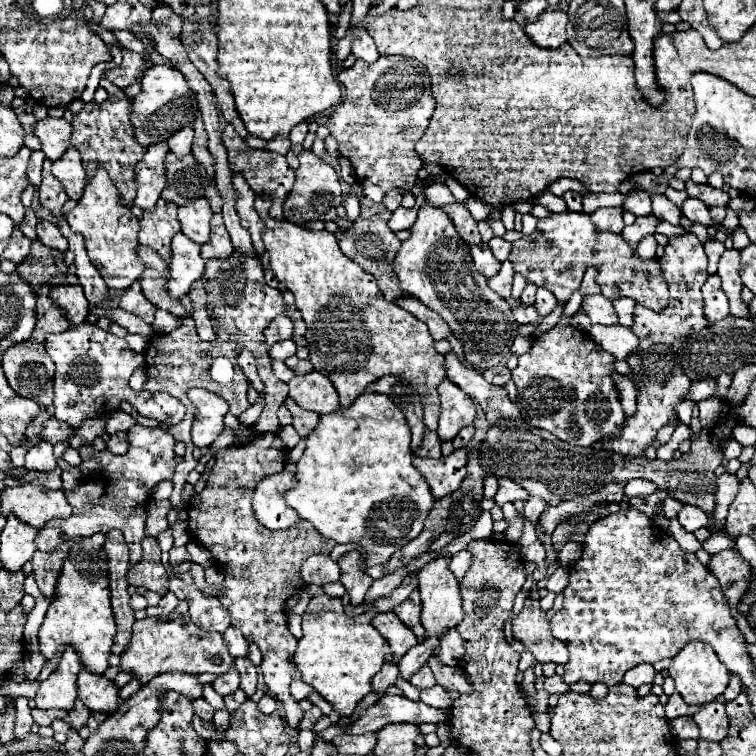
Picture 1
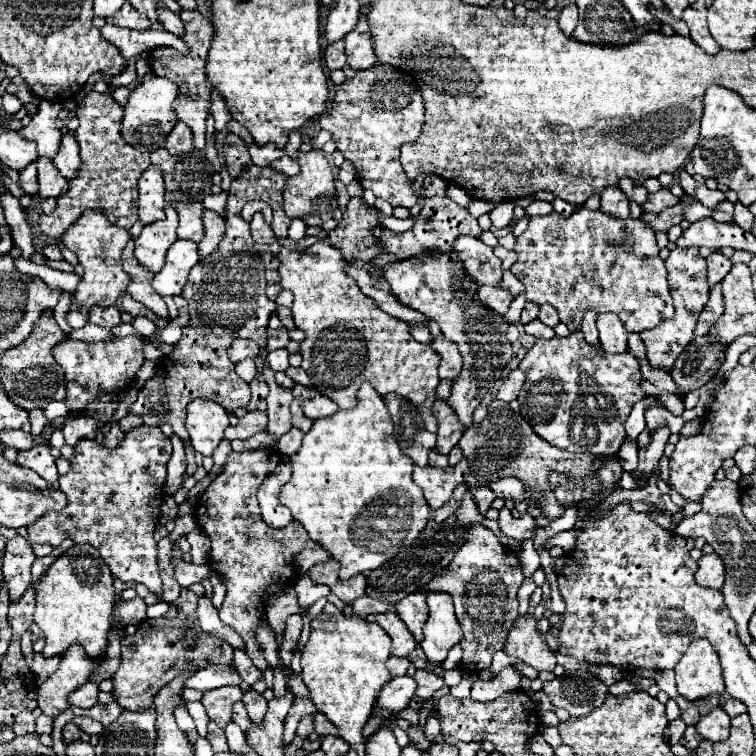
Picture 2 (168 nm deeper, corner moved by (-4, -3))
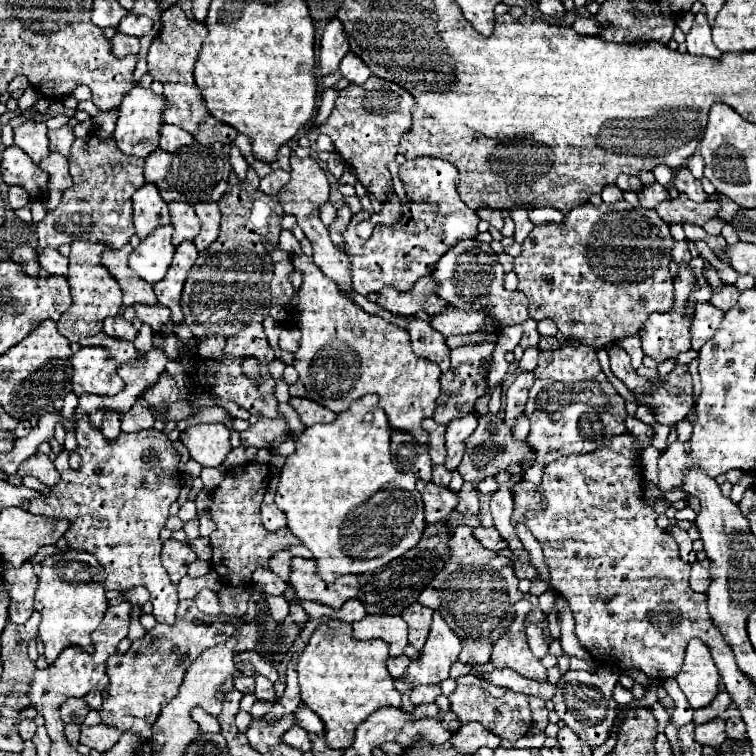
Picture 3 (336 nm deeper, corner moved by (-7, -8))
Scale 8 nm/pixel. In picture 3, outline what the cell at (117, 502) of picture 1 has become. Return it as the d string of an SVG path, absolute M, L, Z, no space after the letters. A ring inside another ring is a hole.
M84 416L76 424L76 440L78 454L82 456L80 468L70 468L68 454L58 454L54 460L56 470L60 472L60 482L54 486L54 496L36 498L30 502L28 512L38 516L48 516L48 520L72 520L72 528L64 534L64 540L72 550L84 550L98 558L98 562L106 568L106 590L128 590L132 586L144 586L150 592L150 602L154 604L154 618L164 624L174 622L174 612L178 606L176 586L172 586L162 562L160 550L162 542L158 540L158 532L164 528L168 520L168 508L178 498L182 480L178 472L180 454L168 436L160 430L140 430L134 434L120 434L116 442L110 442L90 424L90 418Z

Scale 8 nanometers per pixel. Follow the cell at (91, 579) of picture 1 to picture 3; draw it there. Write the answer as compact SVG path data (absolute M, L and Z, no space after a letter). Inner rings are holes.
M60 552L56 556L48 556L42 562L42 570L38 574L38 590L34 596L34 608L42 614L38 636L44 642L44 656L48 656L48 664L52 664L62 650L68 646L80 646L86 652L94 650L90 634L98 628L104 612L108 610L106 590L100 582L106 580L104 568L98 560L88 552Z

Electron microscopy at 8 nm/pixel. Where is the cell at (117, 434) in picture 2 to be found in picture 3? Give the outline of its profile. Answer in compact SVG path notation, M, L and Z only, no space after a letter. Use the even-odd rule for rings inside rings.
M104 414L104 422L102 422L102 434L108 440L116 440L120 436L120 414Z

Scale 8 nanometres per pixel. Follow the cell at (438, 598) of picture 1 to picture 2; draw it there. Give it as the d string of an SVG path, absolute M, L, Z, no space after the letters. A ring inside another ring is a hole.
M427 593L429 619L423 627L425 639L421 647L425 651L429 665L441 665L453 645L457 645L463 637L461 625L457 623L453 611L453 599L445 593Z

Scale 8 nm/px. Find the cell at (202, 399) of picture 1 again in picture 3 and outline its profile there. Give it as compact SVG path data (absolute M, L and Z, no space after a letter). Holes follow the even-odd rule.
M196 424L180 434L180 442L202 466L220 466L232 450L228 434L224 424Z

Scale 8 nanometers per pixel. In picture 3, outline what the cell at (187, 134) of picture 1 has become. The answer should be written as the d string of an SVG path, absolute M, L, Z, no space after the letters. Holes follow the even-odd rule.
M164 124L160 134L162 134L160 148L164 148L164 152L176 152L178 148L184 148L194 142L194 138L188 132L184 132L182 128L170 126L170 124Z

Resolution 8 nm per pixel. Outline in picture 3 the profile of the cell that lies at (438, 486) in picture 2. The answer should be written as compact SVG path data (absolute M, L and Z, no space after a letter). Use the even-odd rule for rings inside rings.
M418 480L418 492L422 494L424 508L426 508L426 522L436 524L448 518L448 514L458 504L458 494L446 486Z

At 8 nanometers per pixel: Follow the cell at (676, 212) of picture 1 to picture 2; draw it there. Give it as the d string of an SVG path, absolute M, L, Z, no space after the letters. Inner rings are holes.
M661 189L661 191L651 193L651 195L647 197L647 201L643 203L643 211L645 211L645 213L649 213L649 211L659 213L659 211L665 209L665 207L673 207L677 201L679 201L679 199L677 199L669 189Z

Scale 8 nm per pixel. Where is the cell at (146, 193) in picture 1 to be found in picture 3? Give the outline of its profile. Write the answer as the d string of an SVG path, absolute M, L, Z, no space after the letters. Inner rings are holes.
M144 184L132 196L134 204L134 226L140 238L146 238L158 226L170 224L168 204L162 200L158 188L154 184Z

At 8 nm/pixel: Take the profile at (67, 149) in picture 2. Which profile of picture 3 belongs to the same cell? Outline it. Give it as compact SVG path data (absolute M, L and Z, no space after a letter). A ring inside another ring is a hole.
M70 126L50 130L48 138L50 138L50 150L52 152L58 152L58 154L70 158L70 148L72 148L72 142L74 142L74 132L72 132Z

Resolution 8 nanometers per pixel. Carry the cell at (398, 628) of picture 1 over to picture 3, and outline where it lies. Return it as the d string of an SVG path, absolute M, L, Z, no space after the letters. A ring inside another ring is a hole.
M366 616L360 622L352 624L354 636L358 640L382 638L390 644L392 656L402 656L408 646L408 626L402 616Z

